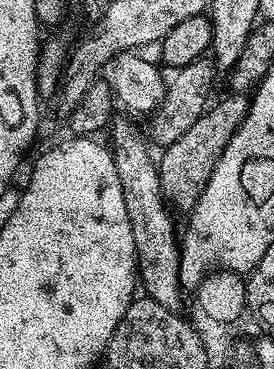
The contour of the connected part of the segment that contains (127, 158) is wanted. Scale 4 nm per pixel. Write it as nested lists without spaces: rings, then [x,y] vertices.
[[[113,117],[110,122],[112,142],[110,149],[114,168],[118,168],[118,180],[122,184],[122,200],[126,200],[126,212],[130,216],[130,228],[134,232],[138,278],[147,297],[154,299],[162,308],[179,311],[180,294],[180,247],[178,226],[172,223],[169,203],[160,187],[160,172],[157,159],[148,151],[147,137],[128,118]]]

